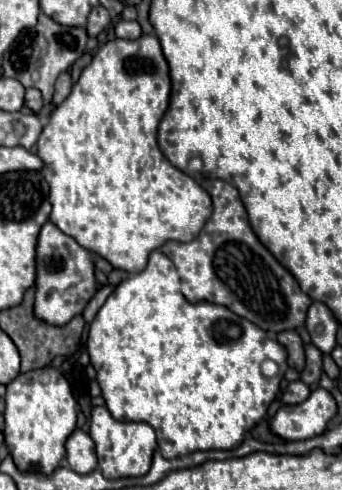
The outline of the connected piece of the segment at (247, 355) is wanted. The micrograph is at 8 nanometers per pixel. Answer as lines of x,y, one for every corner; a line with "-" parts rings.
159,250
151,252
149,262
145,266
143,272
135,274
133,278
123,280
115,292
105,300
105,304
99,308
95,320
89,324
89,334
87,334
87,352
91,358
91,364
97,372
97,382
101,386
101,396
105,400
107,410
111,412
111,416
119,422
147,422
149,426
153,426
155,434
157,434
157,444
159,444
159,452
163,454
163,458
181,458
181,456
189,456
193,452
199,450
233,450
235,446
239,446
239,442
243,442
245,434
259,424
265,414
269,404
275,400
275,394
279,390
279,382
281,376
277,378
265,378
259,370
259,364
265,358
275,360
281,366
281,374
285,372
287,364
285,364
285,350
283,346
279,346
279,342
267,338
267,334
263,330
259,330
253,322
247,322
245,318
239,318
237,314
233,314
231,310
227,310
225,306
215,306
215,304
189,304
183,294
181,294
181,278
175,270
175,264

